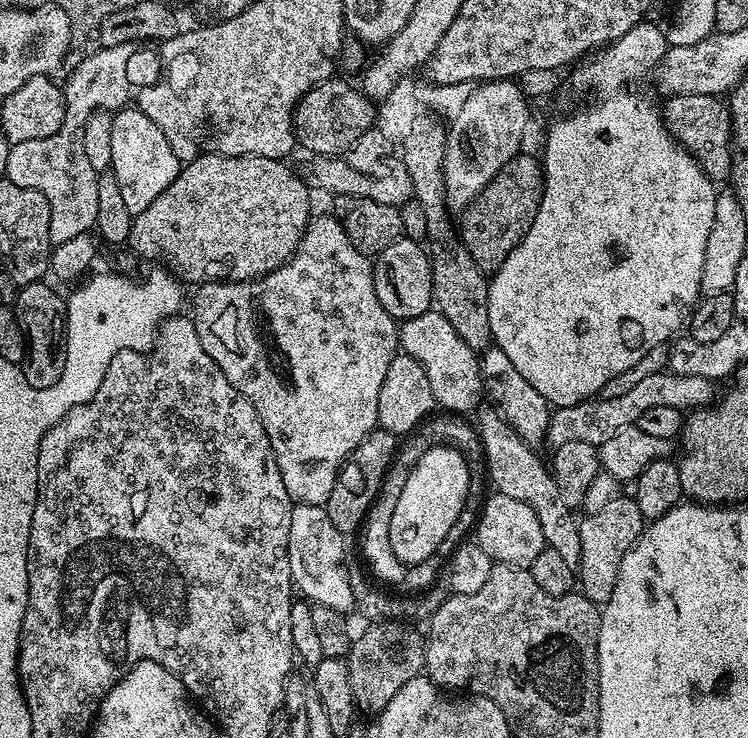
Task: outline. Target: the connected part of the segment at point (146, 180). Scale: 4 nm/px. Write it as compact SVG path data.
M125 106L112 117L113 132L110 134L111 173L117 179L119 193L126 202L126 209L133 216L142 214L158 194L174 182L182 167L181 160L170 150L170 142L150 118L136 106Z

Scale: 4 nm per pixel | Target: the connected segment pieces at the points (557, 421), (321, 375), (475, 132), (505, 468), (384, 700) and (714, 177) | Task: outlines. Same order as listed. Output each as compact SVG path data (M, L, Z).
M663 370L650 374L648 378L635 383L629 391L617 397L600 396L590 400L579 400L574 406L555 409L548 419L546 440L553 449L571 441L588 442L599 446L602 442L607 442L612 435L618 434L620 428L636 424L638 417L646 410L650 410L650 406L674 406L681 410L707 408L717 399L716 388L717 385L706 378L683 376L677 372Z
M316 214L309 219L308 228L304 231L295 254L270 274L260 276L256 280L215 280L212 284L201 284L195 289L196 297L192 300L190 319L198 330L198 342L202 342L202 350L206 350L210 358L214 358L222 374L226 374L230 386L234 386L234 390L238 390L238 394L242 394L242 398L246 398L246 402L254 406L262 422L262 430L266 430L266 438L270 438L270 446L274 450L282 482L286 482L286 494L290 494L290 498L296 504L327 505L330 490L334 490L334 482L336 475L340 473L340 467L344 465L350 453L377 427L378 394L382 390L386 370L390 370L390 362L394 362L394 358L398 355L400 329L398 321L390 314L386 314L382 302L378 302L378 294L374 294L372 265L373 261L356 249L350 238L346 238L346 230L342 230L335 216Z
M515 79L490 80L480 82L471 89L468 99L456 117L450 120L446 131L446 154L444 155L444 200L448 203L449 213L460 214L482 194L482 190L521 151L524 131L528 128L528 105L530 100Z
M484 406L475 413L474 423L480 434L484 447L484 461L488 464L487 479L496 492L506 494L510 498L518 498L518 502L526 502L534 514L538 514L538 526L542 526L542 534L547 547L558 550L558 554L573 569L580 567L582 540L580 538L580 520L577 513L562 500L555 478L552 477L549 465L536 457L537 449L527 444L518 433L510 427L507 420L492 406Z
M375 626L365 628L365 632L360 637L357 635L353 639L346 657L348 669L350 670L350 690L354 690L354 702L357 709L364 711L365 708L366 711L372 712L372 714L378 714L388 705L390 698L394 698L394 694L398 694L398 690L402 690L402 686L406 686L406 682L410 682L415 676L419 676L424 672L425 637L419 627L402 632L393 629L382 630Z
M682 94L663 101L664 125L672 137L702 166L713 182L727 181L732 175L732 116L720 96Z

